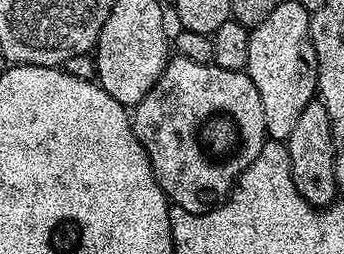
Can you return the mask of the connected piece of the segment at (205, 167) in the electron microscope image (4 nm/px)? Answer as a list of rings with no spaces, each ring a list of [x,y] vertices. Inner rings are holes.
[[[175,55],[167,63],[165,70],[162,71],[156,82],[156,86],[152,90],[148,90],[148,94],[144,94],[140,103],[133,105],[132,123],[134,132],[142,144],[142,149],[146,151],[146,156],[154,168],[154,176],[162,188],[162,193],[166,195],[166,199],[170,201],[173,207],[183,208],[189,212],[209,212],[210,209],[218,207],[223,200],[227,199],[233,192],[234,185],[238,183],[238,179],[244,174],[244,170],[248,170],[248,166],[252,166],[252,162],[256,162],[256,154],[260,154],[260,150],[266,145],[268,139],[266,123],[264,122],[264,106],[260,106],[260,94],[252,82],[252,78],[247,76],[245,71],[224,70],[216,67],[213,62],[201,64],[200,62],[192,62],[180,55]]]

